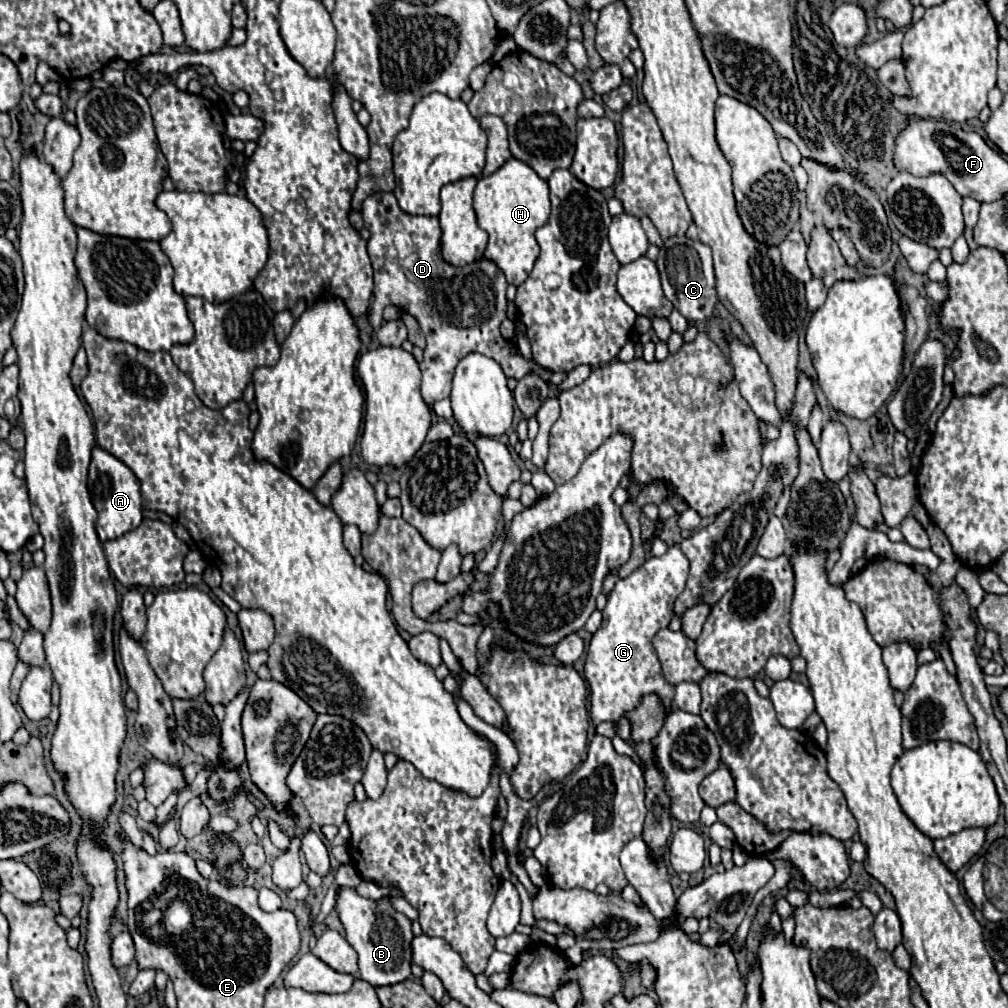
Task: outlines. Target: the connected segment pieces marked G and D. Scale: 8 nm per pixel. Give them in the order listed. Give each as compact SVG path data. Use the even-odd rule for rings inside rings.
M669 546L661 558L647 558L633 574L629 574L627 578L621 578L615 584L615 588L611 590L611 594L607 596L607 606L603 610L603 624L593 634L593 640L587 650L585 678L589 682L589 692L591 692L591 720L595 724L605 722L605 720L621 720L617 734L623 740L627 740L629 730L631 730L629 722L623 718L623 714L629 712L631 708L635 708L643 694L655 692L655 694L659 694L659 698L667 700L667 704L673 702L675 688L671 684L667 684L665 678L661 676L661 664L655 656L655 650L651 648L651 638L655 636L657 630L661 630L669 624L671 612L673 612L673 602L685 588L687 572L689 572L689 562L687 562L685 554L681 552L681 548Z
M375 192L367 196L361 214L365 228L371 232L367 250L375 272L369 322L373 326L383 322L381 314L389 302L419 322L427 338L425 358L421 362L421 394L427 406L449 398L453 370L457 362L471 352L493 358L503 368L505 376L519 380L535 368L543 380L549 380L549 372L545 368L525 360L519 352L513 354L511 344L499 334L499 324L505 320L507 312L507 280L493 260L481 258L459 268L447 264L441 256L439 220L435 216L413 216L403 212L391 192Z

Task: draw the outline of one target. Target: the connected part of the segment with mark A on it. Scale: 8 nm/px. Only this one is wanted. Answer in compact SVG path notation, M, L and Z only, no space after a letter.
M101 446L93 448L91 466L89 466L89 492L91 492L93 506L99 512L97 534L99 534L101 542L119 538L125 532L129 532L141 524L143 508L141 508L139 480L121 460L117 460L113 454L103 450Z

